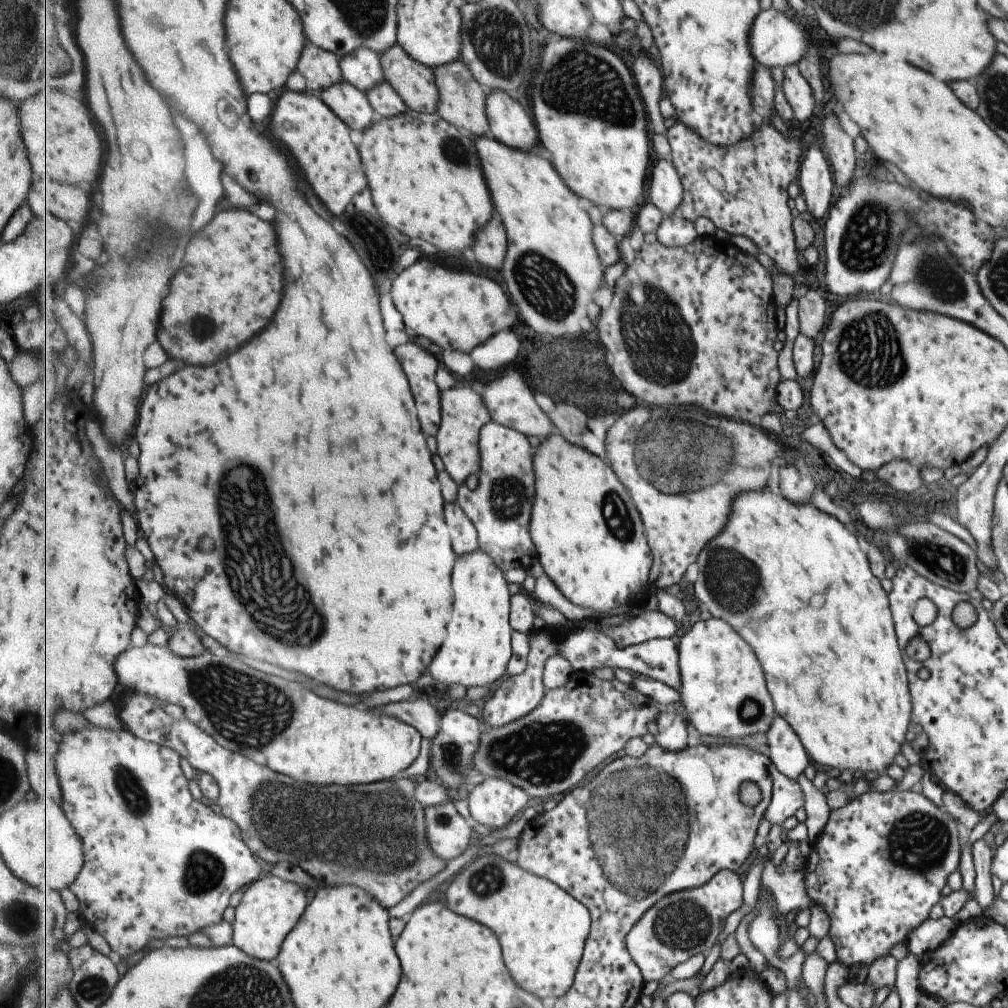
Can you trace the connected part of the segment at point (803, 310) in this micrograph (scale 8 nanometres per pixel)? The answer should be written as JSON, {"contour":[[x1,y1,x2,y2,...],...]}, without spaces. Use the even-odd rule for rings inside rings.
{"contour":[[810,286,805,294,799,297,798,311,800,314,799,332,807,338,815,340,817,332,823,329,825,314,824,294,814,286]]}

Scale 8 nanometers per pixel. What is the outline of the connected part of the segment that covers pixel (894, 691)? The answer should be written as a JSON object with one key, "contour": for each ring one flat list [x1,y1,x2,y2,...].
{"contour":[[759,490,751,494,743,492,739,494,739,502,735,502,735,514,731,514,731,522,727,522,727,530,723,530,719,538,709,541,707,550,699,554,699,562,696,563,699,564,699,570,694,588,700,602,713,617,726,620,735,627,735,630,739,630,740,635,743,634,743,638,747,638,747,642,751,642,751,646,755,646,755,652,763,662,763,670,767,670,766,681,778,714,795,729,803,741,803,748,809,759,825,768,838,768,840,771,861,770,861,772,877,772,878,775,886,774,885,767,893,762,895,754,899,753,901,744,905,742,905,731,912,727,910,694,901,652,893,634,887,596,881,590,879,582,871,576,867,558,861,552,853,532,849,532,833,516,813,508,809,502,797,506,791,500,783,498,781,494,773,494,769,490]]}

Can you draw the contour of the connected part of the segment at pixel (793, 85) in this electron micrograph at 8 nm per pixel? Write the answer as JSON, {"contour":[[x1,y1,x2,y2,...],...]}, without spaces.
{"contour":[[787,65,784,66,783,71,784,79,781,86,795,111,795,123,807,120,813,114,816,105,813,90,803,78,800,66]]}

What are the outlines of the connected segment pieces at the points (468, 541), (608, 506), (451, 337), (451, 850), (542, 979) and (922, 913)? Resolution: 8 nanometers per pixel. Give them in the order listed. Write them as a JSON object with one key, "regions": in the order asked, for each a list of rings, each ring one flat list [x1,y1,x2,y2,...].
{"regions":[[[457,501,446,504,446,521,451,528,450,533,452,542,455,542,455,552,459,556,475,552,480,548,480,538,473,521]],[[557,431,543,438,534,451,537,496,530,522,530,533,545,572,571,602,594,610,599,616,618,606,636,608,656,591,650,579,654,554,647,540,642,514,613,467,605,462,607,460,587,447,571,444]],[[419,260,415,266,407,268,401,276,393,280,391,296,399,312,405,316,405,324,412,336,423,336,428,338,435,350,446,351,459,349,470,353,473,348,495,336,497,332,515,326,517,322,517,308,511,304,507,292,501,288,499,282,495,282,489,276,473,274,473,272,463,272,455,268,447,268,443,264,437,264,433,260]],[[453,800,436,807,426,807,427,841,430,842,436,855,446,861,463,854,469,848,472,840,476,838,472,828,473,822,463,818,452,803]],[[479,853,448,886,446,904,457,914,475,919,493,930,499,938,505,966,509,968,515,984,531,990,543,1000,561,998,571,990,590,937,592,916,590,910,562,886,526,871,517,862,511,864,501,856]],[[909,789,904,791,867,791,853,798,845,806,838,809,833,809,828,814,827,822,817,835,817,838,810,845,809,854,804,860,804,883,805,892,810,898,811,905,819,905,829,917,828,936,834,944,836,958,847,965,849,970,853,964,864,964,867,967,873,959,878,956,883,956,889,952,893,944,904,942,906,934,913,930,918,924,925,921,927,913,933,904,937,903,941,896,941,888,946,883,947,875,953,872,958,866,958,858,960,856,959,838,961,830,957,822,950,814,937,807,926,799,923,793,912,792]]]}

